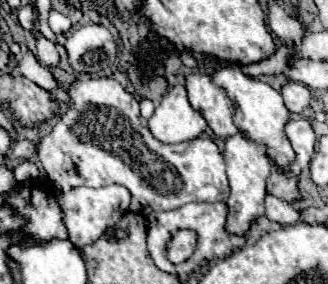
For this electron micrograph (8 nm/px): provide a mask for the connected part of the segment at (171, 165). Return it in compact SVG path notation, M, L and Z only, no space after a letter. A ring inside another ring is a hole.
M84 78L72 80L66 86L68 108L62 112L52 132L46 134L38 144L38 158L46 170L46 176L56 190L66 192L66 188L76 186L106 186L106 184L124 184L130 194L130 210L136 214L158 212L180 208L188 202L224 202L230 194L226 164L218 146L208 138L200 136L182 144L162 144L148 130L148 122L140 116L138 100L114 78Z

